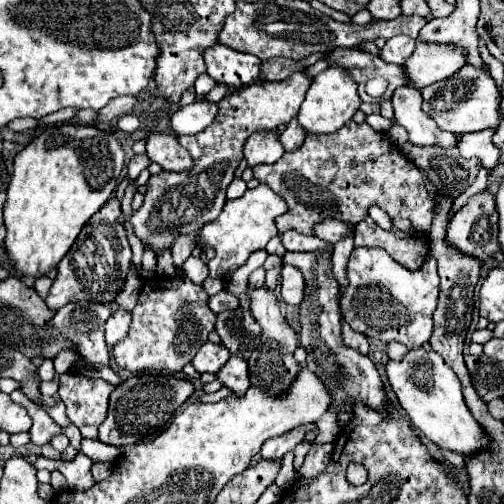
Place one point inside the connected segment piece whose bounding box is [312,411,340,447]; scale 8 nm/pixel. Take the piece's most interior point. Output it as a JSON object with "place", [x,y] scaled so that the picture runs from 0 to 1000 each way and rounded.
{"place":[651,849]}

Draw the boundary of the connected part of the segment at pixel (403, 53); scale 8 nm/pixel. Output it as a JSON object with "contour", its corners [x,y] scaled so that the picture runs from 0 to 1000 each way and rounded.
{"contour":[[[786,69],[786,73],[778,73],[778,77],[766,81],[754,113],[758,113],[766,125],[786,125],[786,129],[794,129],[794,125],[802,125],[802,121],[817,109],[821,85],[825,85],[825,81],[821,81],[821,77],[810,77],[806,69]]]}

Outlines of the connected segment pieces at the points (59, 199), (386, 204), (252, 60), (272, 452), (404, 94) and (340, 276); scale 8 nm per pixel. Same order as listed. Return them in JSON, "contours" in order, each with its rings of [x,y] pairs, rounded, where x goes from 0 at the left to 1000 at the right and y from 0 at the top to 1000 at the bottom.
{"contours":[[[[115,248],[111,256],[91,256],[83,268],[63,276],[32,312],[28,339],[20,351],[12,403],[8,403],[8,446],[12,446],[12,498],[28,530],[44,546],[83,550],[91,538],[107,534],[131,498],[151,478],[167,442],[206,411],[222,391],[238,339],[246,331],[246,296],[222,264],[210,264],[187,248]]],[[[690,240],[675,260],[663,260],[655,268],[607,268],[591,300],[567,300],[548,323],[536,327],[524,323],[508,331],[504,351],[516,363],[536,367],[540,379],[560,387],[563,399],[571,403],[571,423],[548,435],[552,458],[583,454],[599,466],[619,466],[619,450],[647,431],[679,435],[687,442],[706,446],[718,431],[726,431],[734,407],[750,407],[774,431],[813,435],[821,454],[833,462],[849,462],[861,435],[861,403],[841,371],[841,351],[833,335],[817,319],[810,319],[790,292],[782,292],[782,284],[766,264],[742,260],[730,244]]],[[[429,85],[425,93],[405,101],[405,125],[413,149],[440,169],[476,173],[512,165],[516,117],[504,109],[476,105],[448,89]]],[[[591,847],[591,851],[579,851],[548,871],[532,871],[532,879],[524,879],[516,903],[520,911],[556,911],[563,907],[563,899],[579,895],[591,879],[599,879],[607,867],[607,851],[603,847]]],[[[794,173],[778,188],[782,232],[810,260],[813,284],[821,288],[873,288],[901,292],[905,268],[873,260],[865,244],[837,220],[837,185],[821,173]]],[[[687,466],[675,482],[663,486],[663,498],[659,498],[659,522],[663,522],[663,546],[675,562],[675,577],[687,569],[687,522],[690,522],[690,510],[702,494],[702,482],[698,482],[698,466]]]]}

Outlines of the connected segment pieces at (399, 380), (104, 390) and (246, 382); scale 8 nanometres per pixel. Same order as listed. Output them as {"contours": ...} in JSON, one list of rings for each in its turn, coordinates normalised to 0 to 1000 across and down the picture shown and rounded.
{"contours":[[[[841,688],[817,692],[798,716],[770,716],[766,736],[794,808],[813,827],[817,843],[829,847],[857,879],[877,891],[913,899],[929,911],[968,891],[968,859],[944,839],[944,831],[929,815],[905,740],[877,716],[869,700],[845,696]]],[[[151,740],[119,748],[119,792],[127,796],[135,831],[159,851],[163,867],[194,871],[194,847],[210,831],[214,788],[226,764],[202,752],[171,752]]],[[[460,704],[452,712],[452,720],[437,732],[437,740],[429,744],[452,772],[460,772],[460,780],[468,784],[484,784],[496,768],[496,744],[492,744],[492,720],[480,708]]]]}

